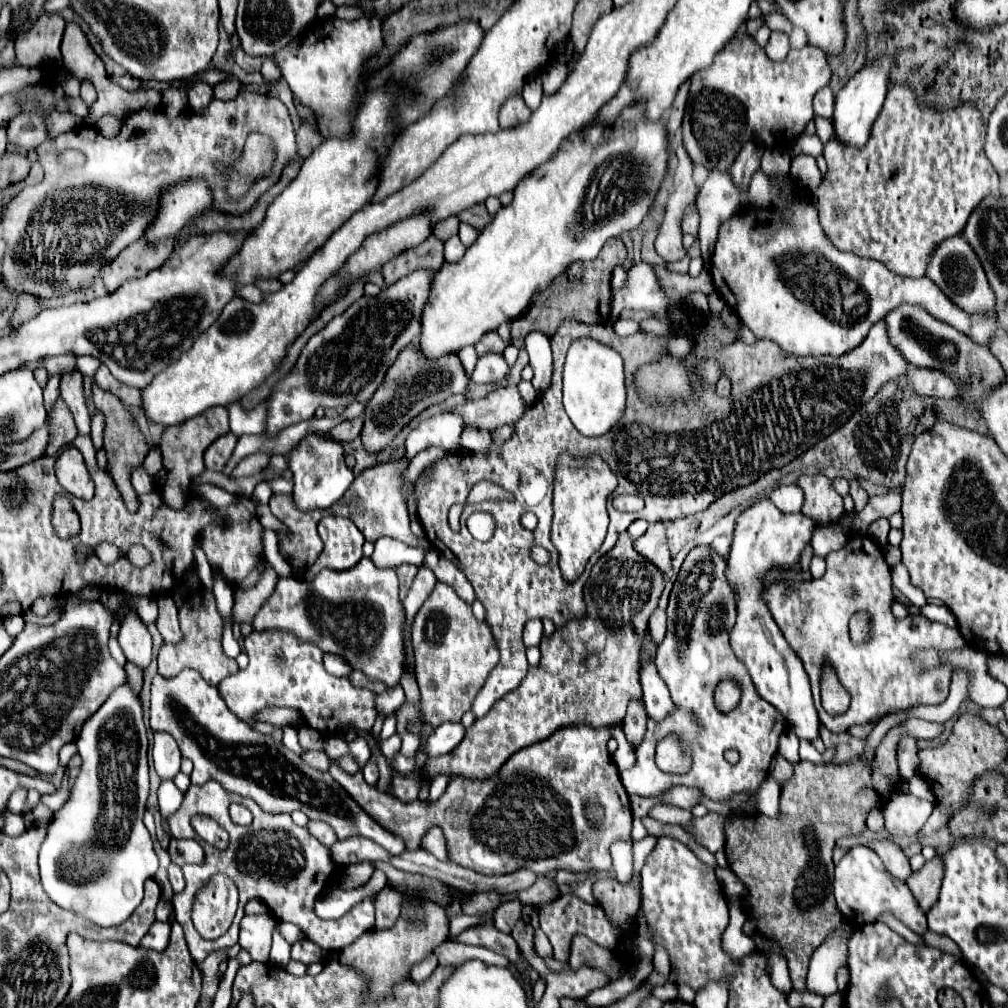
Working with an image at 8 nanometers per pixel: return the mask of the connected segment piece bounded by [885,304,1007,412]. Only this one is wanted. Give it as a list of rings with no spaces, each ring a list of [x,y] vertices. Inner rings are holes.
[[[909,304],[897,306],[895,310],[891,310],[887,314],[885,322],[887,322],[887,330],[889,330],[889,338],[891,338],[893,346],[899,348],[899,352],[911,364],[915,364],[919,368],[939,370],[939,372],[955,378],[955,382],[959,386],[957,398],[965,408],[981,412],[983,396],[987,396],[993,388],[997,388],[999,384],[1005,382],[1007,374],[1001,368],[1001,364],[995,360],[995,356],[989,352],[987,346],[979,346],[979,344],[971,342],[971,338],[967,338],[953,326],[933,318],[925,308],[909,306]]]

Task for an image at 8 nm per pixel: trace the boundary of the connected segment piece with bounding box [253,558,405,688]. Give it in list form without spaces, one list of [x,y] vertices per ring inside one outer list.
[[[363,558],[355,568],[345,572],[321,570],[319,580],[315,582],[279,578],[275,592],[261,606],[259,614],[253,620],[253,626],[259,632],[271,628],[291,630],[305,642],[317,644],[323,652],[345,656],[353,668],[365,672],[371,680],[385,682],[389,688],[393,688],[399,684],[405,664],[403,622],[405,610],[399,602],[395,568],[375,568],[373,562],[369,562],[369,558]]]

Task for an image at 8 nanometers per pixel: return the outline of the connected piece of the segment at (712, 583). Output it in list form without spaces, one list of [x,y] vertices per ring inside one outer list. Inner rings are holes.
[[[695,546],[687,554],[679,570],[667,606],[667,634],[661,646],[657,648],[657,658],[655,658],[659,674],[671,692],[671,700],[675,702],[677,712],[669,714],[661,722],[655,720],[647,722],[647,734],[643,742],[635,748],[635,764],[629,770],[619,772],[621,784],[625,786],[627,794],[661,796],[669,788],[685,784],[691,788],[699,788],[711,800],[721,802],[737,792],[757,790],[759,784],[769,774],[769,766],[773,756],[777,754],[779,736],[783,732],[781,726],[785,726],[787,720],[779,714],[779,710],[775,710],[771,704],[767,704],[763,698],[755,694],[747,668],[735,656],[729,644],[729,632],[735,626],[735,590],[727,582],[725,570],[727,570],[727,560],[707,546]],[[701,578],[707,578],[707,586],[703,586]],[[683,592],[705,592],[699,600],[697,610],[687,622],[683,622],[683,608],[679,606],[683,602],[679,600]],[[723,678],[735,678],[743,690],[739,706],[727,714],[719,712],[713,702],[715,686]],[[689,714],[691,716],[695,714],[701,732],[691,732]],[[671,734],[679,738],[681,746],[693,760],[693,768],[685,776],[665,774],[655,764],[657,742]],[[729,748],[737,748],[741,754],[741,760],[733,766],[723,758],[723,752]]]

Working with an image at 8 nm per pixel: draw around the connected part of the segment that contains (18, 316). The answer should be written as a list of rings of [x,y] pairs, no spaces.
[[[22,293],[19,296],[19,304],[17,304],[17,310],[11,318],[11,326],[21,326],[27,318],[33,318],[35,312],[39,312],[39,302],[37,302],[37,297],[28,293]]]

